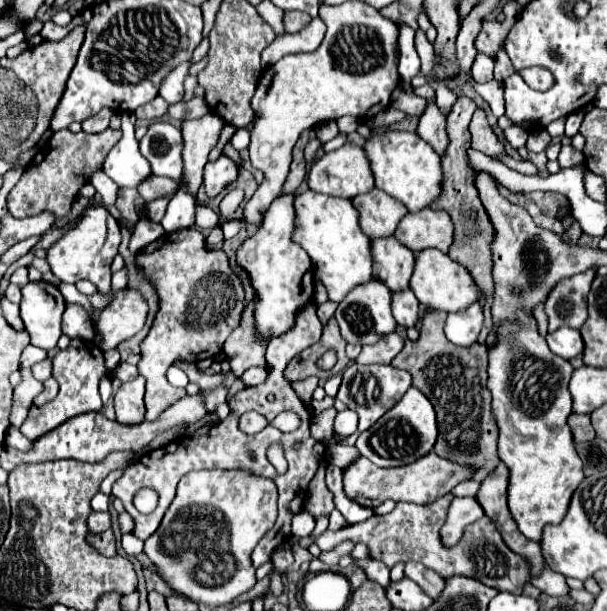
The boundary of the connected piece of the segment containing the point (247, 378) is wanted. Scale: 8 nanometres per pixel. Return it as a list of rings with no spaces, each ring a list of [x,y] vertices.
[[[254,368],[247,369],[239,379],[243,381],[245,387],[255,387],[255,385],[259,385],[259,383],[264,383],[267,377],[268,372],[266,369]]]

